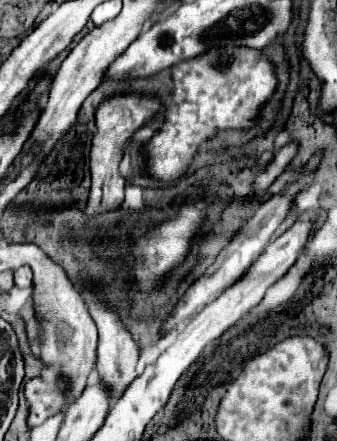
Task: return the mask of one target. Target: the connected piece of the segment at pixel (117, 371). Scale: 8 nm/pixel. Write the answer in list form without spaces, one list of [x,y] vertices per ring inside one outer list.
[[[84,289],[84,299],[90,307],[90,315],[98,327],[98,363],[96,363],[96,371],[98,371],[98,379],[100,383],[104,383],[104,387],[108,389],[110,395],[110,403],[114,403],[116,399],[120,399],[122,391],[138,377],[136,373],[136,363],[138,363],[138,345],[132,341],[130,333],[122,327],[122,323],[118,321],[118,315],[114,311],[110,311],[94,293],[92,289]]]

